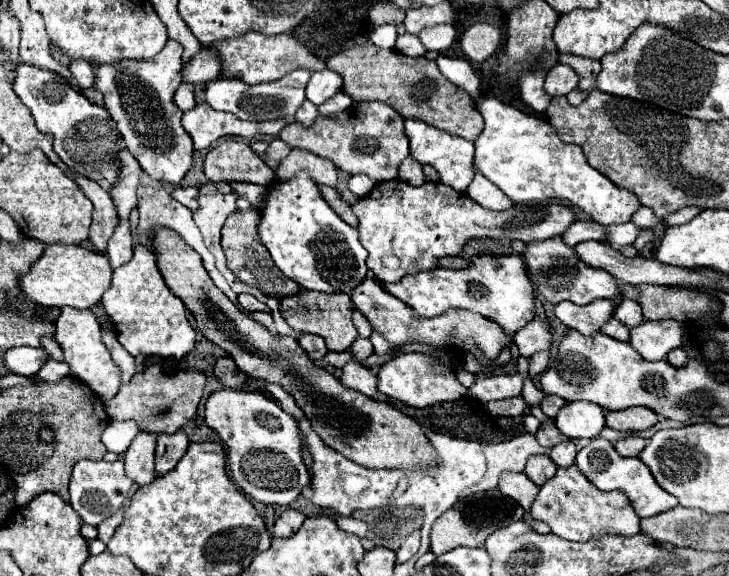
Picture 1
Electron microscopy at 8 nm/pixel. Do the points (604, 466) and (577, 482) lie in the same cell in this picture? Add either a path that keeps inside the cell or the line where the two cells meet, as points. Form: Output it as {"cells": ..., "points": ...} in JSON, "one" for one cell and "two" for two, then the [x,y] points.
{"cells":"two","points":[[575,463],[598,490],[604,492],[623,490],[628,495],[636,514],[641,519]]}

